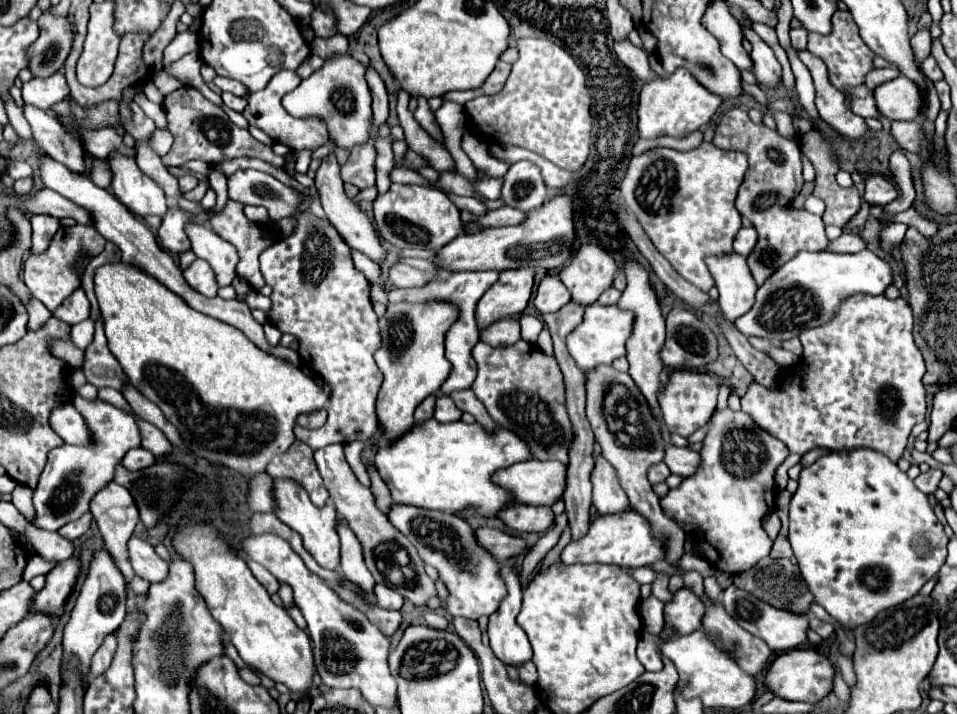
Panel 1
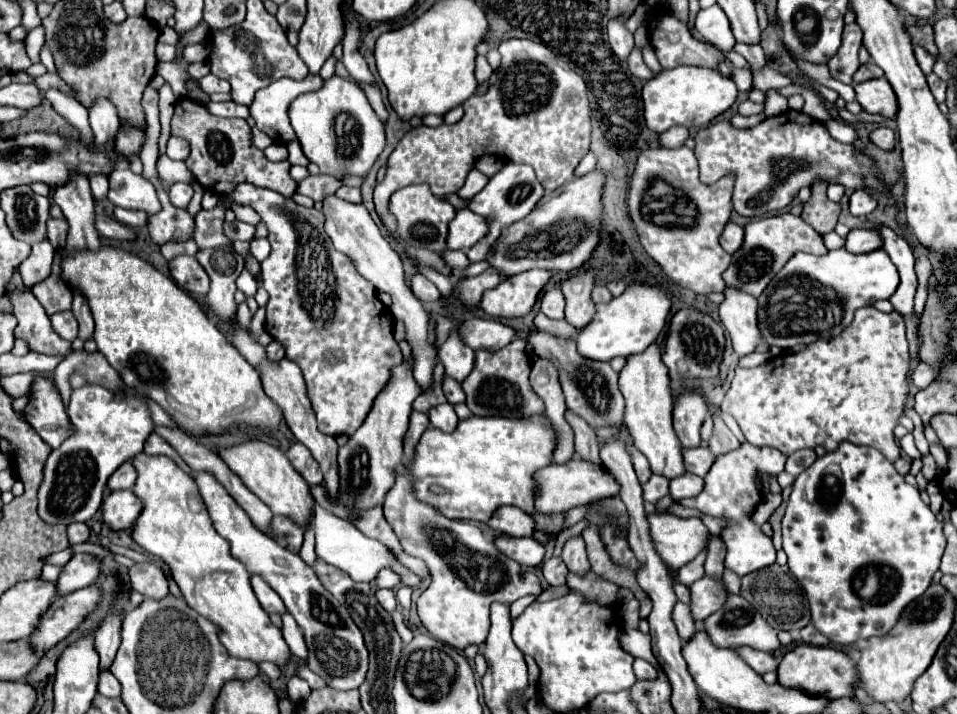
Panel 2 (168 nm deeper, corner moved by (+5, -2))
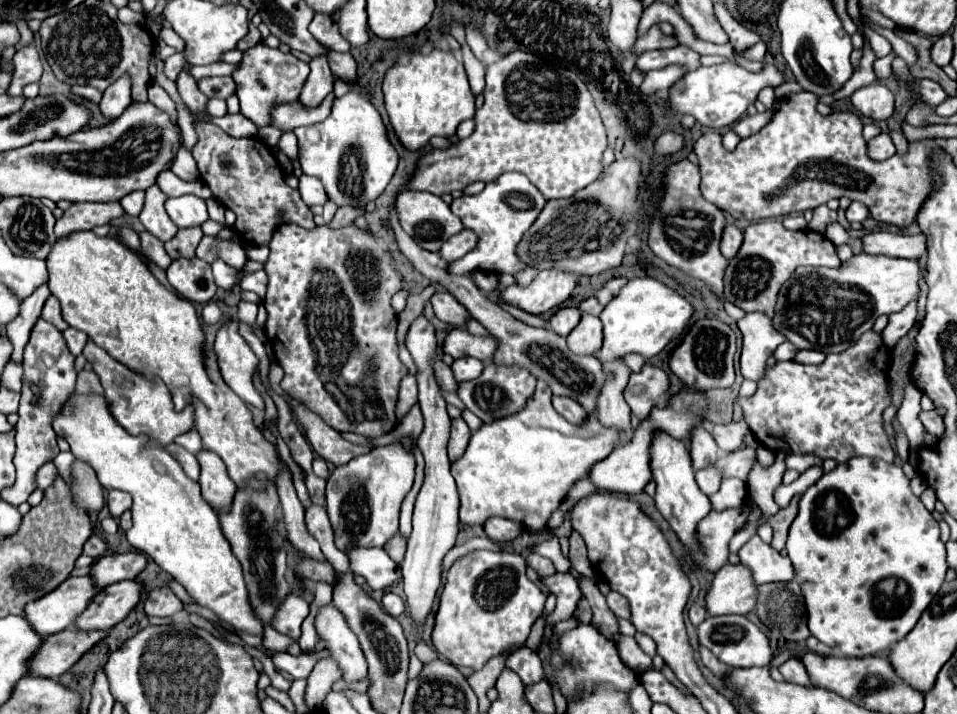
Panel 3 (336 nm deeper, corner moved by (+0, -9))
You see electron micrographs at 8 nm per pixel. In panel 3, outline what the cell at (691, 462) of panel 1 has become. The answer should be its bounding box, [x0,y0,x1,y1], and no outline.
[714,447,756,483]

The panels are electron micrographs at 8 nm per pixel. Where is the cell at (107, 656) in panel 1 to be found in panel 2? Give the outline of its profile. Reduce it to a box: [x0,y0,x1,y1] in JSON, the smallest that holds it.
[99,670,121,698]

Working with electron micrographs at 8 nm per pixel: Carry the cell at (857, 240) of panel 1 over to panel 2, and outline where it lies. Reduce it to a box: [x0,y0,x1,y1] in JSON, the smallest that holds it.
[845,230,883,254]

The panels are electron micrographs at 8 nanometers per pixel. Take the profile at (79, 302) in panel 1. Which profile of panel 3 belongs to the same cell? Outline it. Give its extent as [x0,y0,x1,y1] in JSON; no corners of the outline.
[64,327,88,355]

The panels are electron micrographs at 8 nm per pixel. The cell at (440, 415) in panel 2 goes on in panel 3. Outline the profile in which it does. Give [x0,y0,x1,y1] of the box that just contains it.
[448,419,470,463]

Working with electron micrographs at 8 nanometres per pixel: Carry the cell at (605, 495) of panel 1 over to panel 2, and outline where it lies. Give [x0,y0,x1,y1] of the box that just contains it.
[565,410,601,464]

